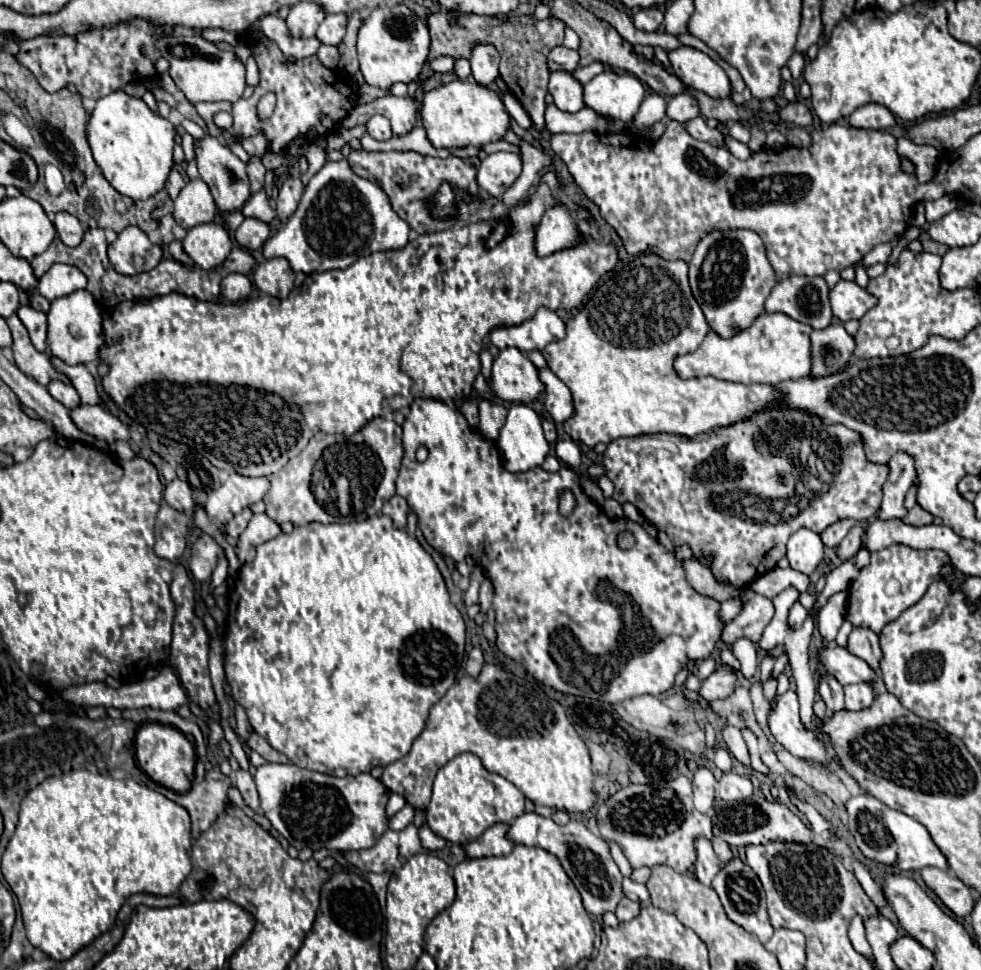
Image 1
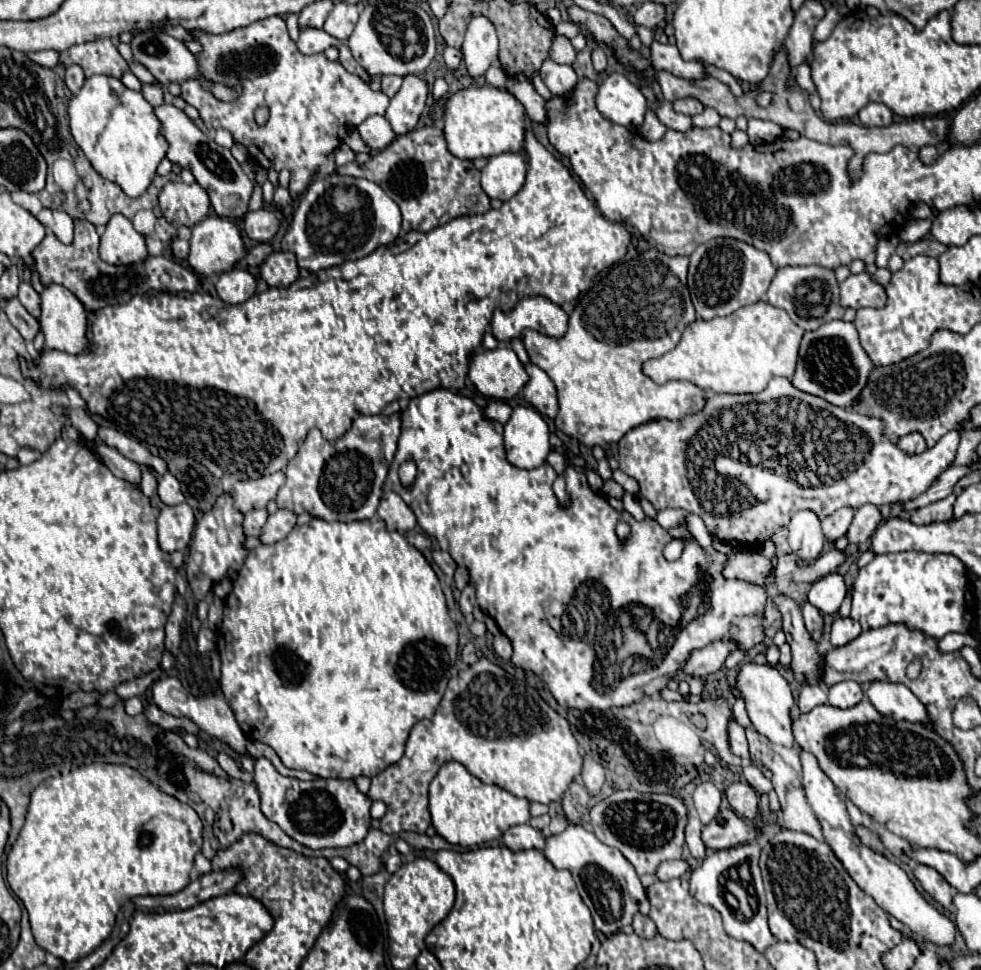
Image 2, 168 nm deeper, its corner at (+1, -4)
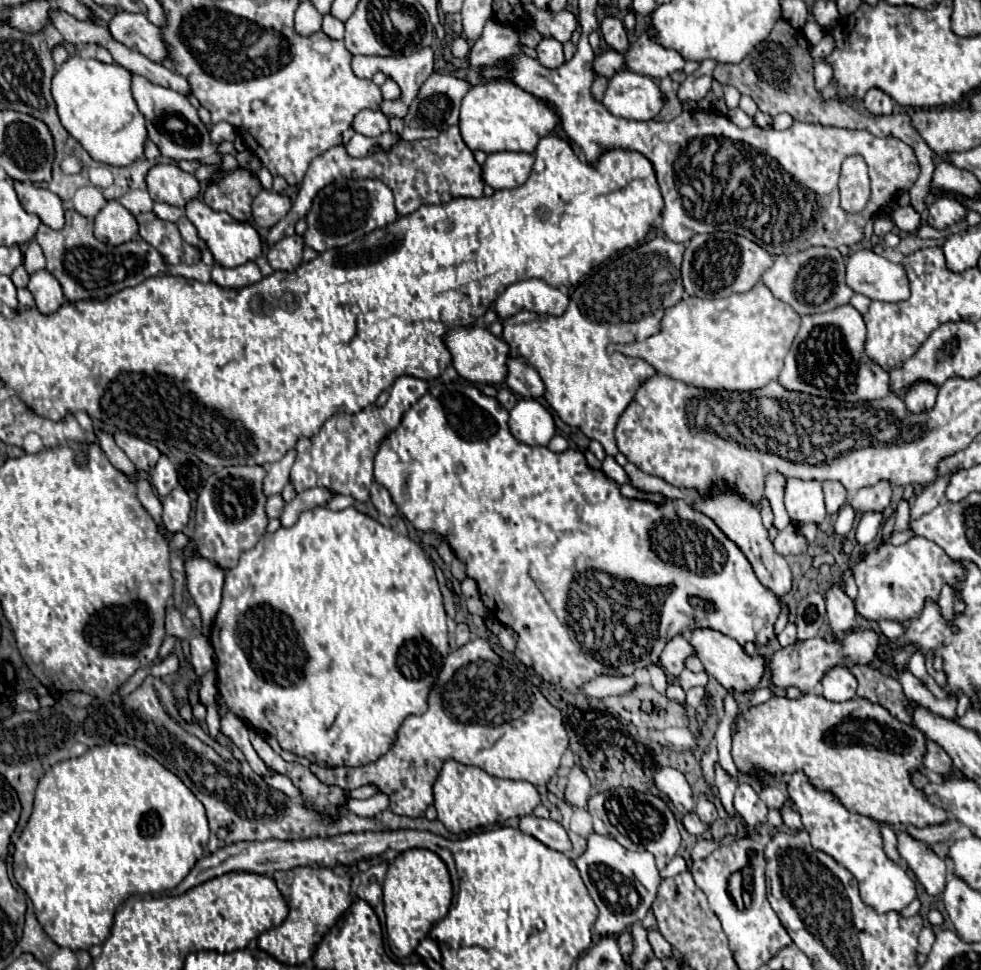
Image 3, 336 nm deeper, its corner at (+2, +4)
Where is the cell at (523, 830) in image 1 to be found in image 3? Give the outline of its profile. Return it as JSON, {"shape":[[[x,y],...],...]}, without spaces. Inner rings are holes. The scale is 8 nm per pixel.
{"shape":[[[590,834],[588,848],[576,860],[576,866],[590,892],[590,898],[600,910],[594,924],[594,930],[600,936],[618,936],[634,922],[642,922],[644,916],[650,912],[658,886],[662,882],[660,872],[654,864],[654,856],[650,852],[626,850],[616,840],[600,834]]]}

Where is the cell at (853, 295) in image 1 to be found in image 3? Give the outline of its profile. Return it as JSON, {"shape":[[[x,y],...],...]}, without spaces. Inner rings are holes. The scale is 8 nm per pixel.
{"shape":[[[870,248],[852,250],[846,268],[846,284],[870,300],[900,302],[910,296],[904,266],[886,260]]]}

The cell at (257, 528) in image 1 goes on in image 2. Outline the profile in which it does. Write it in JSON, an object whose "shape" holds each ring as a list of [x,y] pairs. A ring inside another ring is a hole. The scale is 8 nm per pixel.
{"shape":[[[277,510],[273,516],[267,518],[267,522],[261,530],[261,536],[259,536],[261,544],[275,544],[275,542],[283,540],[295,526],[295,520],[297,520],[297,516],[293,512]]]}

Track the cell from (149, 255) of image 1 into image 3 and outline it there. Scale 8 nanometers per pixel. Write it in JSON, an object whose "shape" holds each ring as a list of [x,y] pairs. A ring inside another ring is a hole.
{"shape":[[[108,200],[108,204],[94,218],[94,236],[104,244],[124,244],[138,234],[138,222],[132,212],[128,212],[118,200]]]}

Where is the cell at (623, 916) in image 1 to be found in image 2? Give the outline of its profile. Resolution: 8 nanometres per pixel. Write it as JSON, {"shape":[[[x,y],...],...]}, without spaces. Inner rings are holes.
{"shape":[[[637,912],[637,914],[635,914],[635,918],[633,918],[631,926],[633,926],[635,934],[639,934],[639,936],[643,936],[643,938],[651,938],[651,936],[655,936],[655,932],[657,932],[657,928],[655,928],[653,920],[651,920],[649,916],[643,916],[641,912]]]}

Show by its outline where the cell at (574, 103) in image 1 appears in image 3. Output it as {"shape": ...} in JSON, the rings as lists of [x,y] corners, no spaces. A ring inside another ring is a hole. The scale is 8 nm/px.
{"shape":[[[542,38],[540,44],[536,46],[536,54],[538,54],[540,64],[546,68],[558,68],[564,64],[562,44],[554,38]]]}

